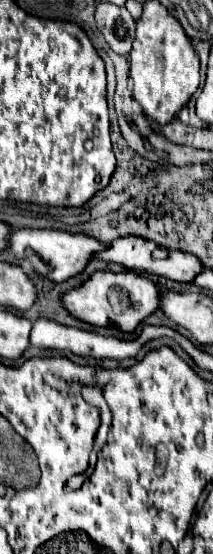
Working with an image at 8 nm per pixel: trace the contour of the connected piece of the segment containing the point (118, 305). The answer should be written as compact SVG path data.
M96 271L80 287L70 289L60 297L62 307L78 321L94 327L118 327L122 331L134 331L158 305L158 289L152 281L134 271Z

